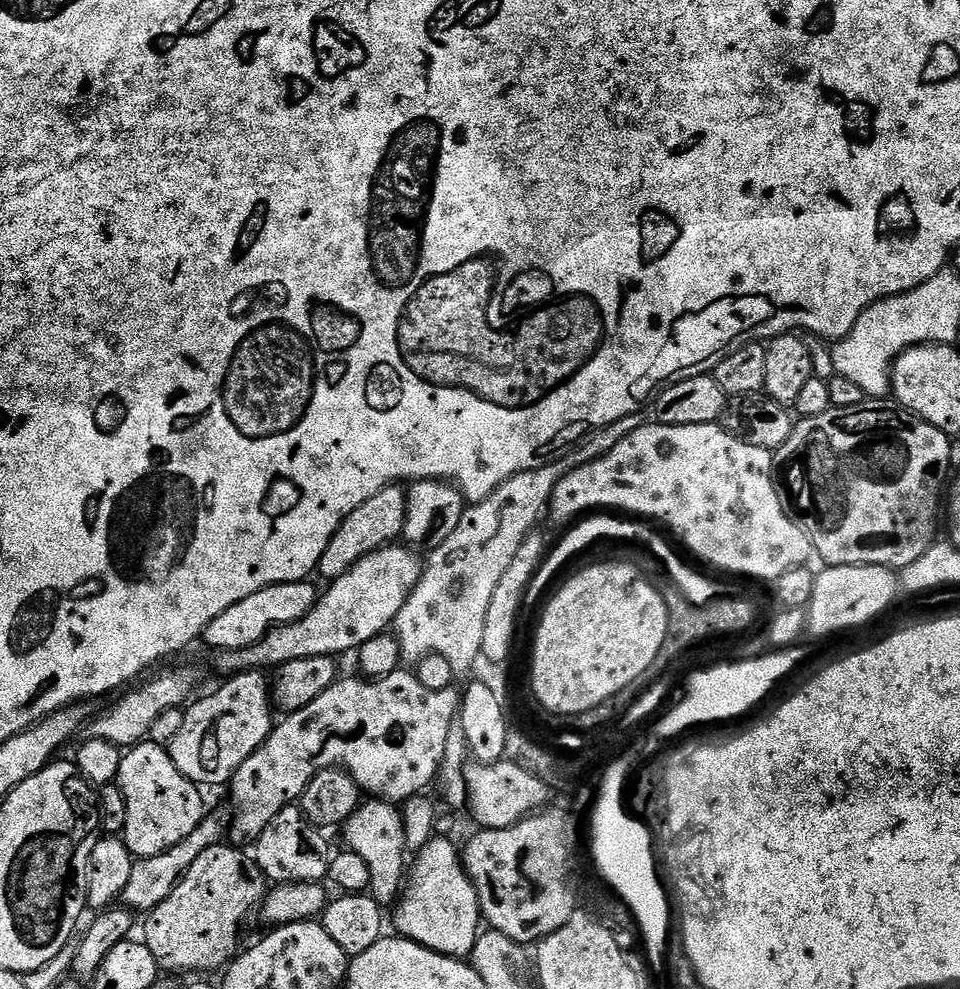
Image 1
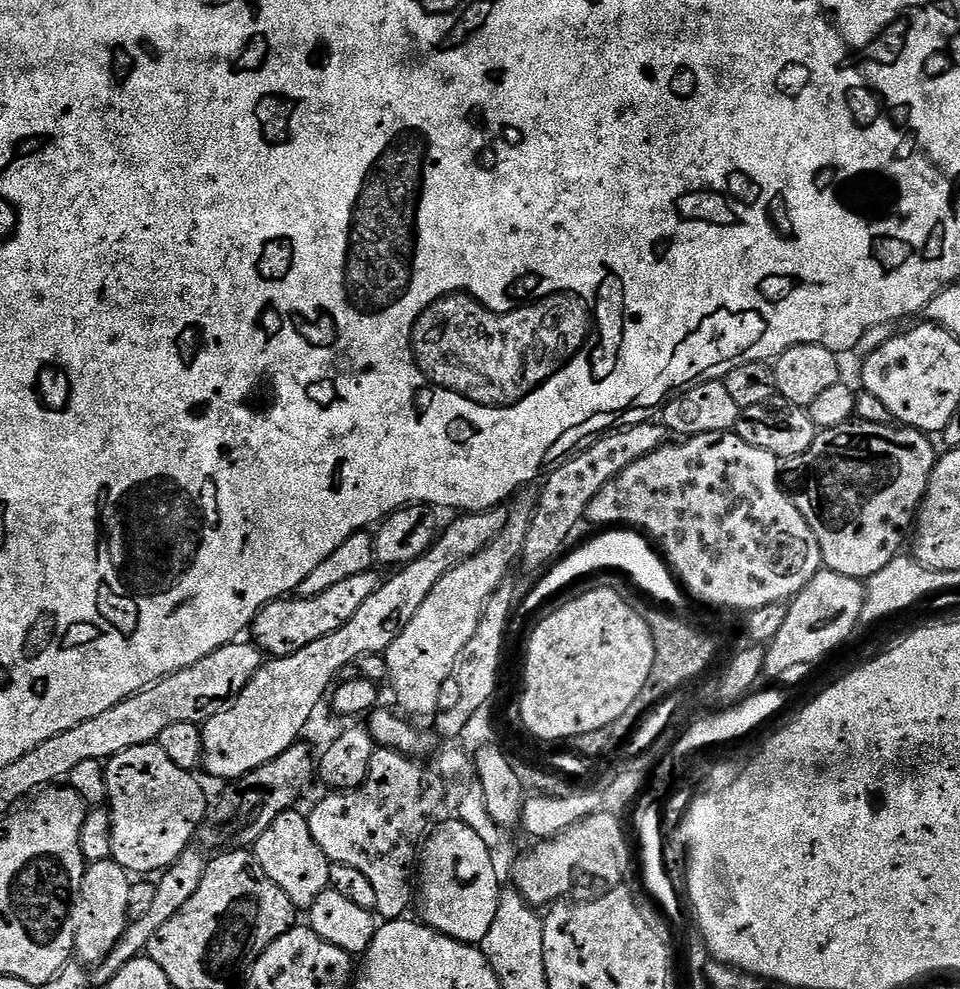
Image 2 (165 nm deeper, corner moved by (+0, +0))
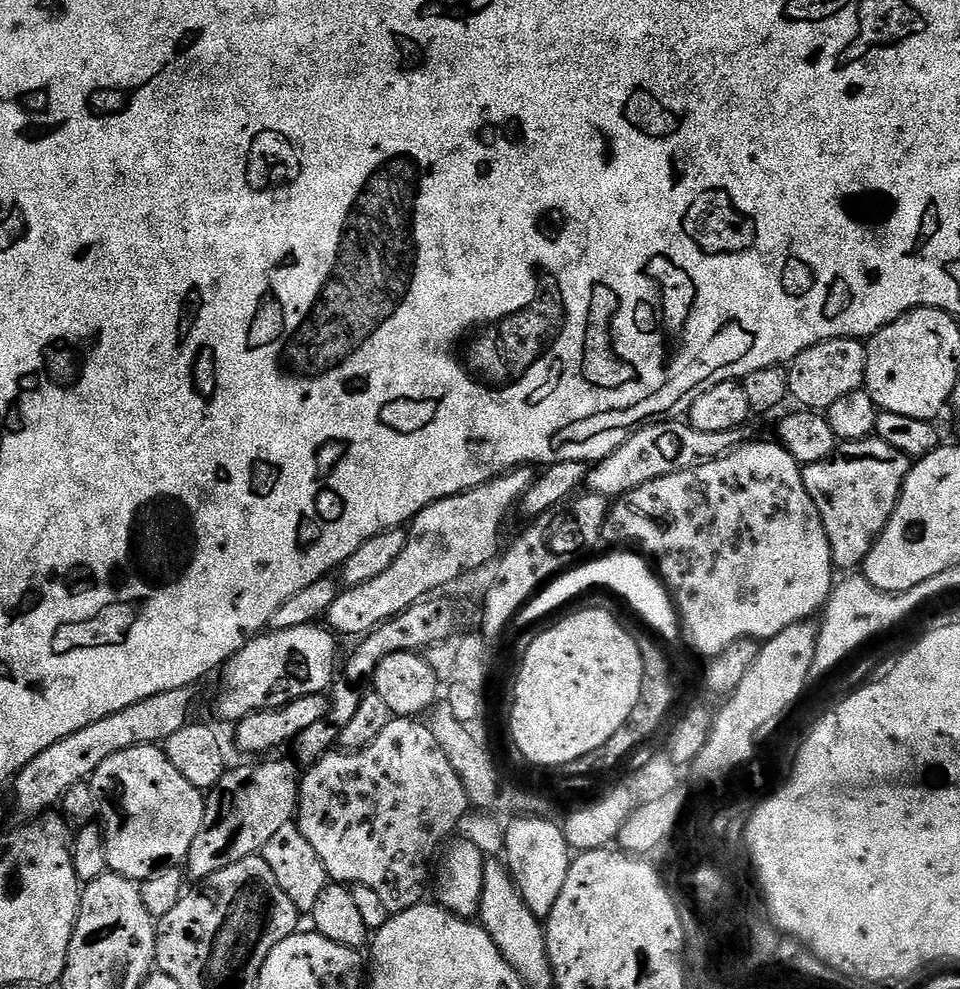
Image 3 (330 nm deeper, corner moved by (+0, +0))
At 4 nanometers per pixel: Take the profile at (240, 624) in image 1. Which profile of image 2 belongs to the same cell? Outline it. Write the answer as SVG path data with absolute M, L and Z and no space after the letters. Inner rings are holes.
M373 570L354 574L350 578L345 578L343 582L330 586L330 590L314 594L314 598L297 595L295 598L271 600L252 619L251 639L261 653L272 658L298 654L298 650L310 646L310 642L318 642L318 638L326 638L326 634L342 630L342 626L346 626L346 622L354 618L354 613L362 607L362 602L366 602L366 598L370 598L370 594L374 594L374 590L380 588L382 576L379 576L378 572Z

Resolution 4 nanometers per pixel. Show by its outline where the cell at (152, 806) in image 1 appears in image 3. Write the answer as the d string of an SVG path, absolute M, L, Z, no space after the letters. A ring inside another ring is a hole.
M143 744L122 750L98 766L90 783L102 817L106 862L111 871L143 882L156 872L187 861L194 837L202 830L206 796L174 770L163 747Z

